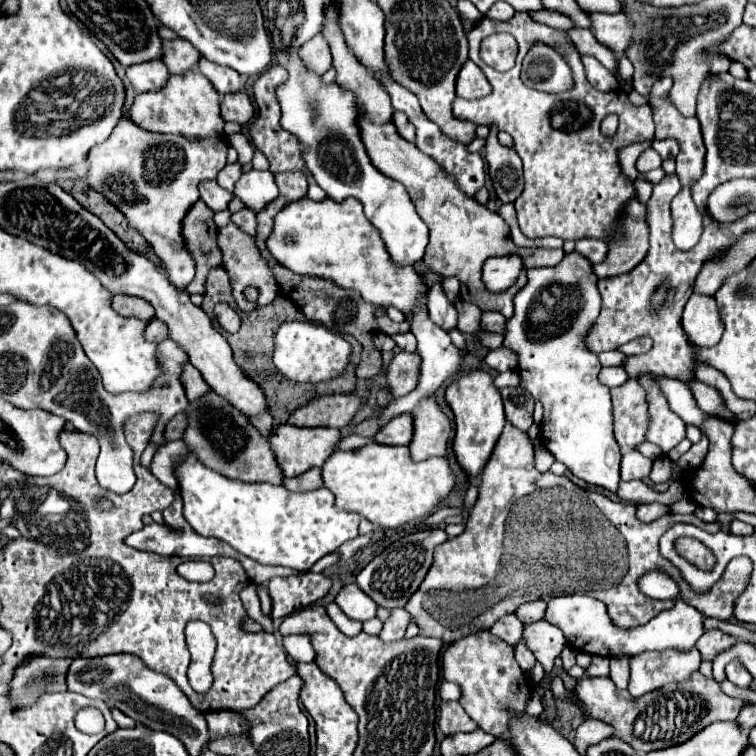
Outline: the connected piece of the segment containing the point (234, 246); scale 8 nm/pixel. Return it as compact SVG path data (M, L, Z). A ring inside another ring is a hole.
M229 222L225 228L219 230L219 248L221 248L221 254L223 254L223 268L229 274L231 288L233 288L233 298L235 298L237 306L243 312L251 312L251 310L255 310L255 308L259 308L263 304L271 304L273 298L279 294L279 286L277 286L275 278L271 276L271 272L267 268L267 262L261 258L251 234L243 234L243 230L239 230L233 222ZM247 286L255 286L259 290L259 298L255 302L249 302L243 296L243 290Z

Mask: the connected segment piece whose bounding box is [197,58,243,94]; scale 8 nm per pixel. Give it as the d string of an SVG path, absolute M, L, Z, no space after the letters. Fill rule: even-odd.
M201 58L197 68L209 78L209 82L215 86L215 90L219 94L237 92L243 86L243 80L241 80L241 76L235 70L231 70L227 66L221 66L221 64L215 64L215 62L207 60L207 58Z

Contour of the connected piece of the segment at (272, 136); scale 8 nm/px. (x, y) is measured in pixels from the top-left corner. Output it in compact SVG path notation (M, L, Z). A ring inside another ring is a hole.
M273 64L273 66L271 66L267 72L263 72L263 74L259 76L259 80L255 82L253 94L255 94L257 114L255 114L255 118L251 120L251 124L249 124L249 136L251 136L253 144L255 144L255 148L261 150L261 152L267 156L267 160L269 160L269 164L271 164L271 166L269 166L269 172L271 172L271 174L281 174L281 172L299 170L299 172L303 172L303 174L307 176L309 182L313 182L311 172L307 172L307 166L305 166L305 162L303 162L303 150L305 150L305 146L299 146L299 140L297 140L291 132L283 130L281 124L279 124L279 102L277 102L275 90L277 90L283 82L287 82L287 70L285 70L283 66L279 66L279 64Z

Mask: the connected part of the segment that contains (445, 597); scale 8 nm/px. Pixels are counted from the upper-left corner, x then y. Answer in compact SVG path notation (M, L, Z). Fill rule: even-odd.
M505 424L481 472L479 498L463 534L435 548L433 568L405 606L411 614L411 622L419 626L421 636L451 644L467 634L489 630L493 622L515 612L523 602L565 594L595 596L607 606L617 626L639 626L673 606L673 602L657 602L637 590L637 578L653 568L663 568L673 576L677 584L681 584L681 598L705 616L717 620L729 620L733 616L733 602L750 580L753 565L749 558L733 558L720 580L707 592L695 592L683 580L679 568L659 554L659 538L675 522L691 522L709 534L719 532L719 524L701 522L693 514L665 514L655 522L643 524L635 518L633 504L613 502L599 492L583 490L565 476L539 472L533 456L535 450L527 432ZM501 556L503 562L499 566Z

